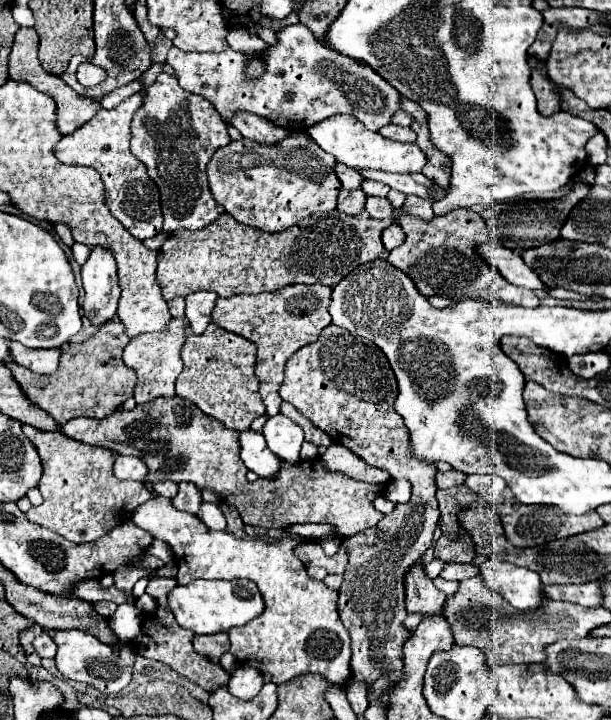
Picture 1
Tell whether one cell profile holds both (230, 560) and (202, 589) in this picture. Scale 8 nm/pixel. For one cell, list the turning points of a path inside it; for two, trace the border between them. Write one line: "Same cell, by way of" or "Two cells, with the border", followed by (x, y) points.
Two cells, with the border (177, 584), (189, 584), (191, 580), (196, 579), (247, 579), (254, 582), (263, 597), (265, 609), (250, 622), (242, 626), (232, 627), (228, 632)

